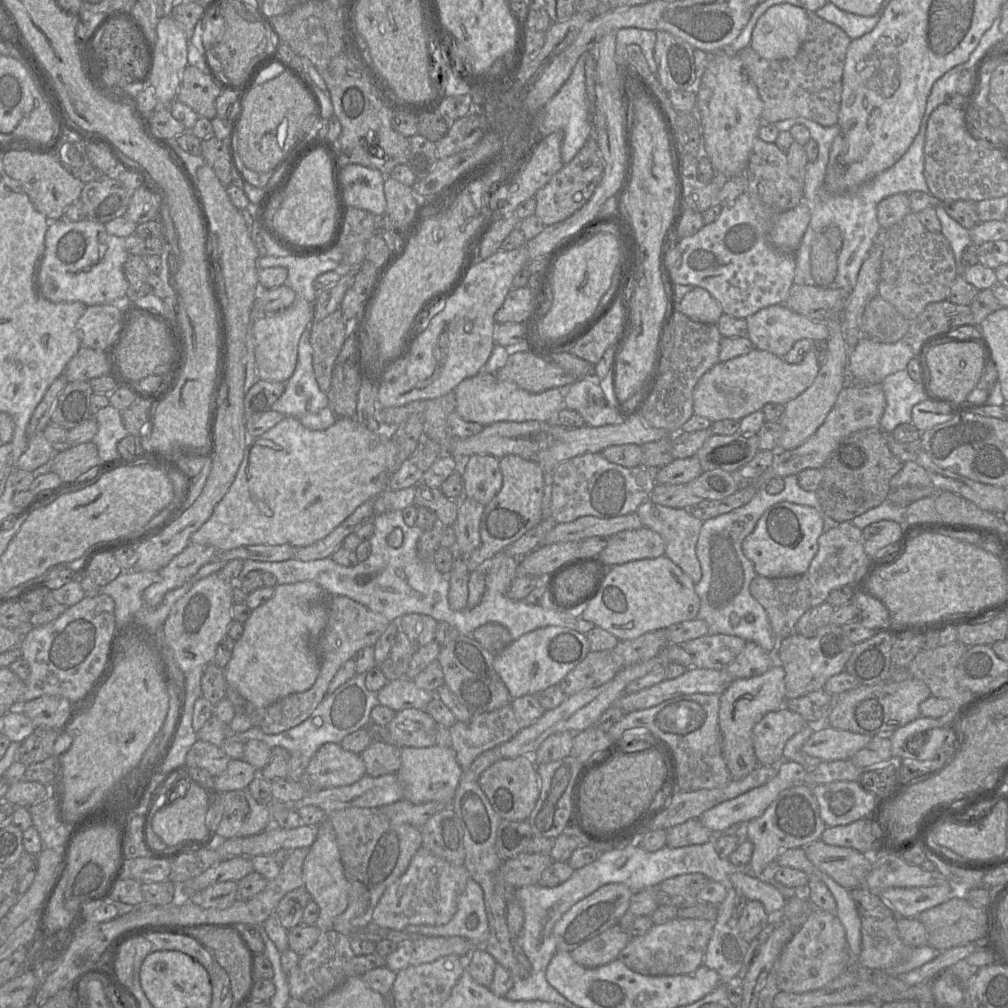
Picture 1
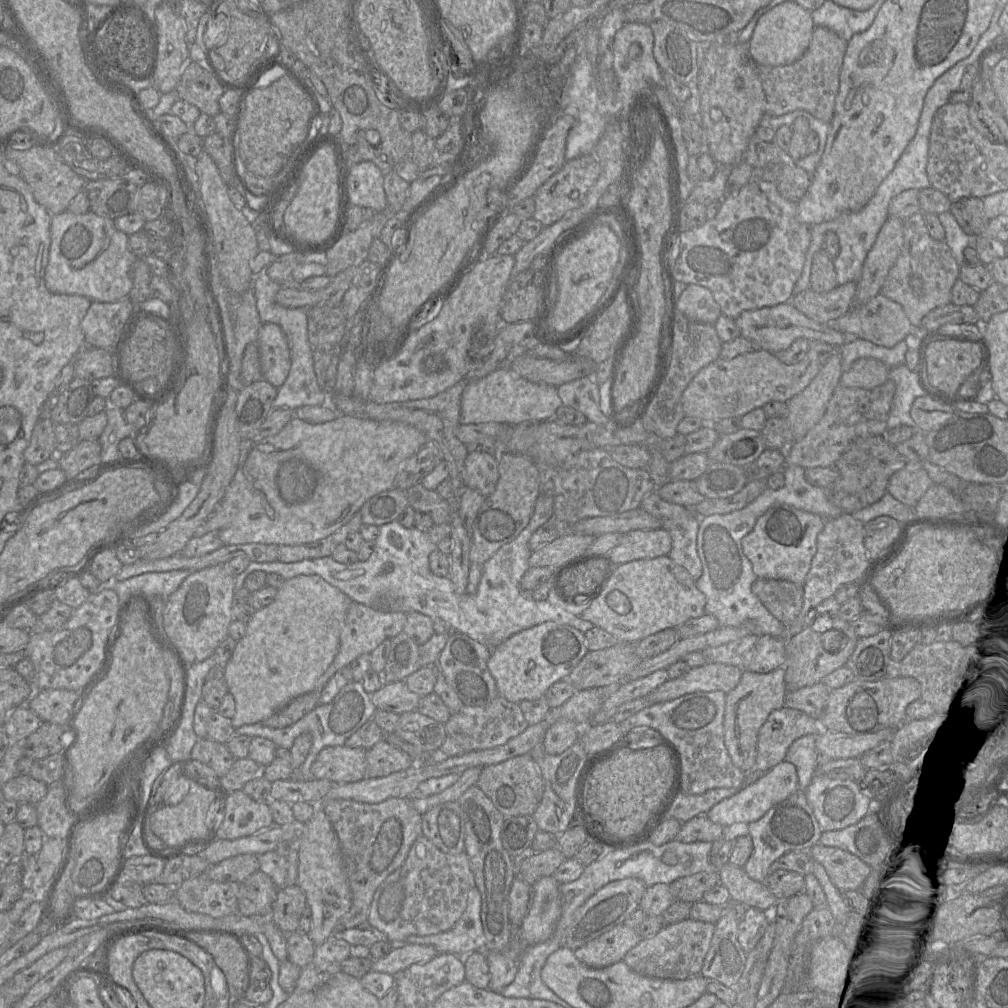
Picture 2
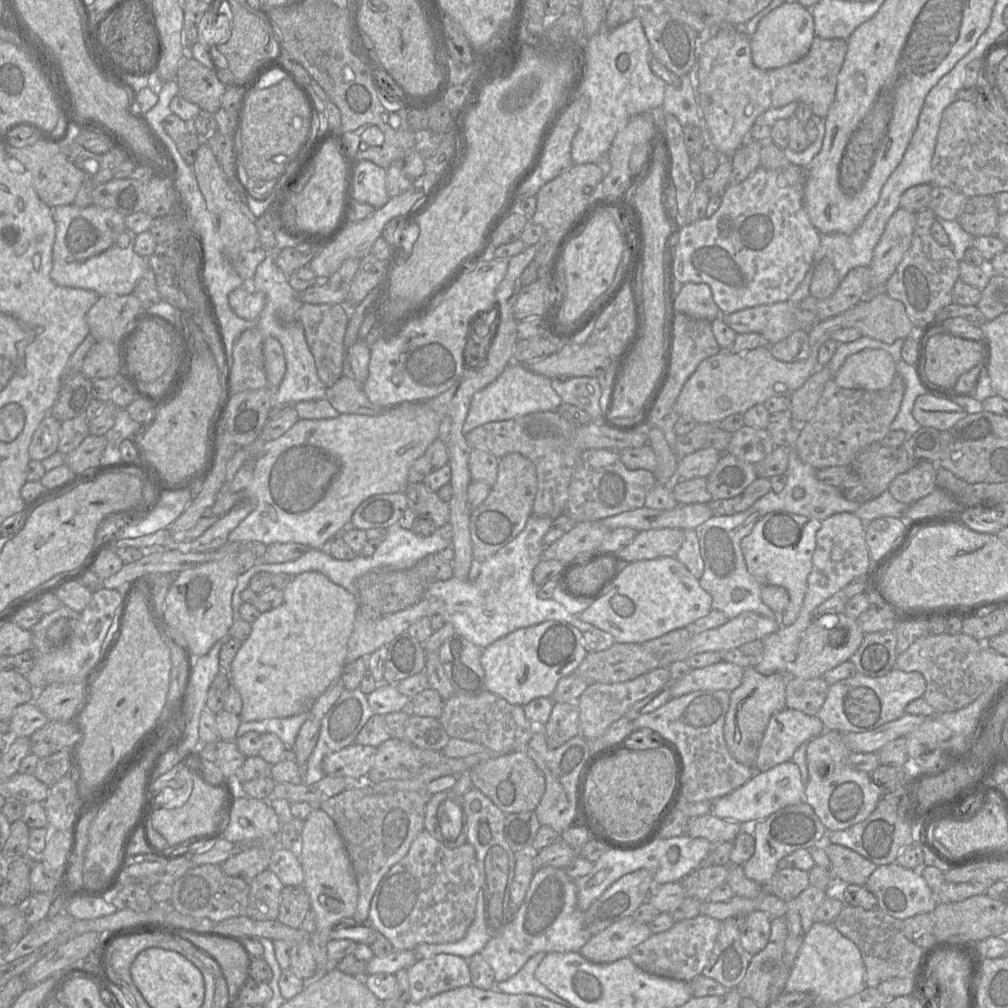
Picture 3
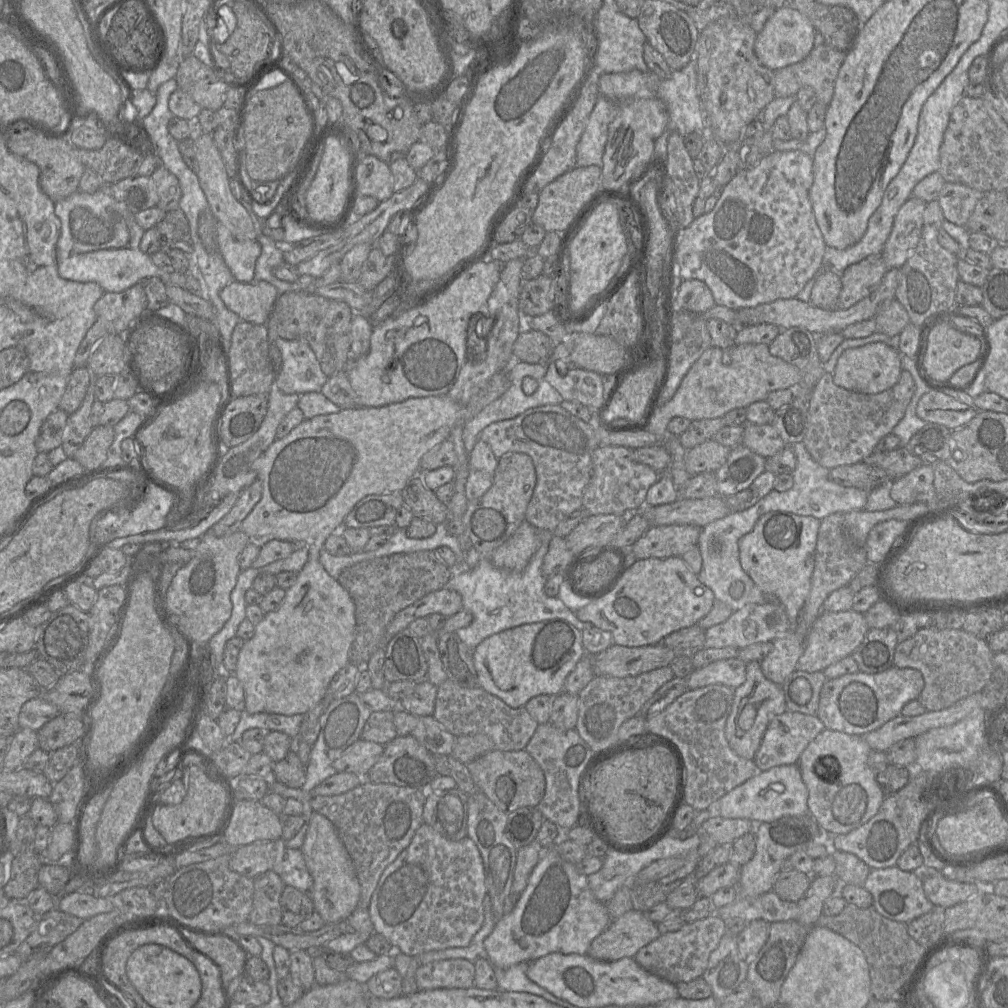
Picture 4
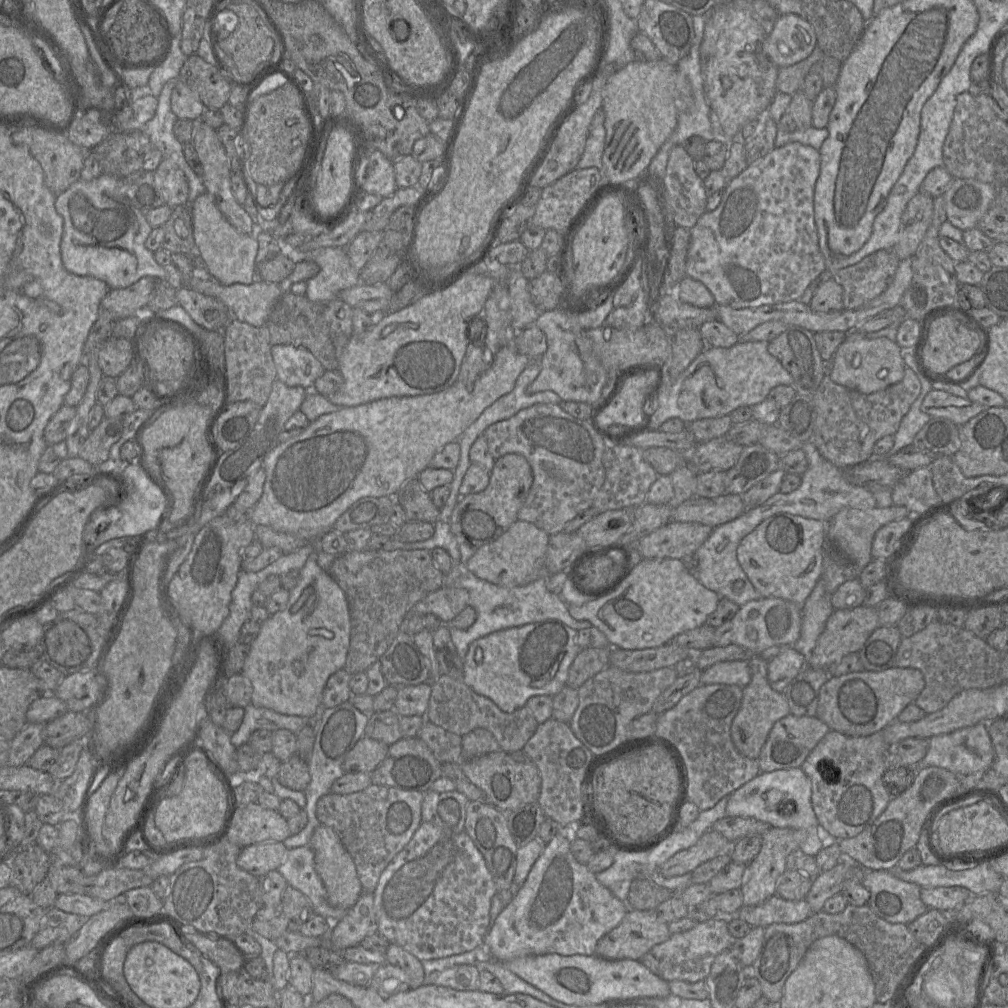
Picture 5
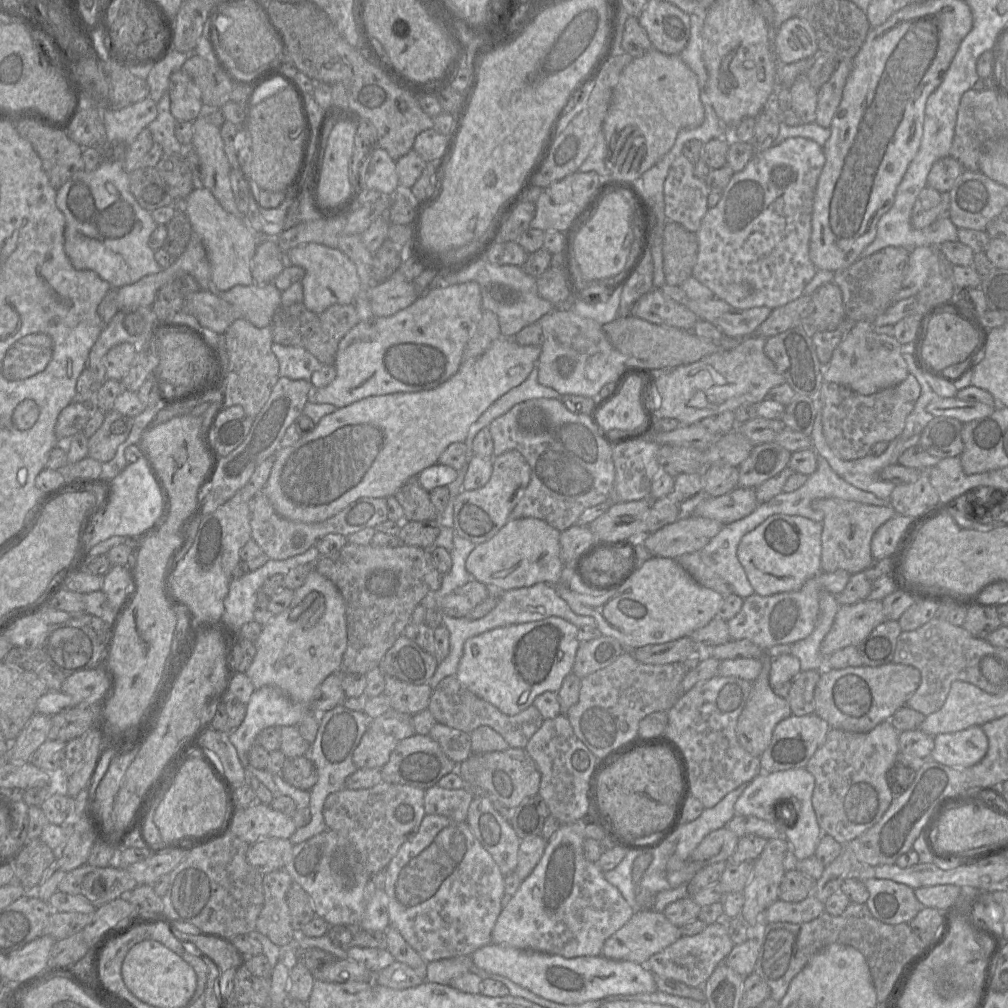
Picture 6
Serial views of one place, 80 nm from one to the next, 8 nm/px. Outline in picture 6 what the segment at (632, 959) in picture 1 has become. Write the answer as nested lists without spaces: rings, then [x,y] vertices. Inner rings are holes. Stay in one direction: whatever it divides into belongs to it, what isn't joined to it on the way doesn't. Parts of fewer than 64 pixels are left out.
[[[721,920],[708,924],[702,932],[696,935],[682,935],[673,944],[651,956],[646,967],[654,976],[677,980],[690,987],[702,987],[733,947],[734,943],[729,937],[726,920]]]

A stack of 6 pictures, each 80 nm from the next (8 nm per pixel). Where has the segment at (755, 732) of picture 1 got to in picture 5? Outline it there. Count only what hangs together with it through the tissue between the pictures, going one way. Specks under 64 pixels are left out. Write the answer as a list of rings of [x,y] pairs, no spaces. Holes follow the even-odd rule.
[[[788,714],[779,719],[773,725],[758,757],[760,772],[801,767],[809,753],[829,730],[829,727],[816,716]]]

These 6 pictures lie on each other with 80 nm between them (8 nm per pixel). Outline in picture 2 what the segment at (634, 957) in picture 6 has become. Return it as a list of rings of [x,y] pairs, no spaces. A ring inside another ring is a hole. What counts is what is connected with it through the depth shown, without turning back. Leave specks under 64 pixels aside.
[[[621,924],[573,952],[584,965],[590,968],[603,968],[622,961],[627,952],[642,939],[635,929]]]

